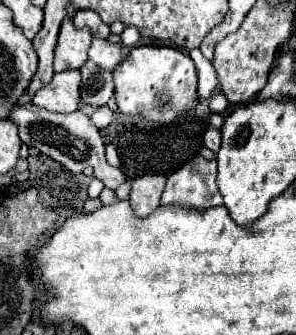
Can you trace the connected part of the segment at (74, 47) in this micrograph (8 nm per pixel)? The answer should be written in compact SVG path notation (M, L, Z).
M64 18L58 34L58 46L54 52L54 70L64 72L70 68L80 68L86 62L90 40L92 36L86 28L76 30L72 18Z

